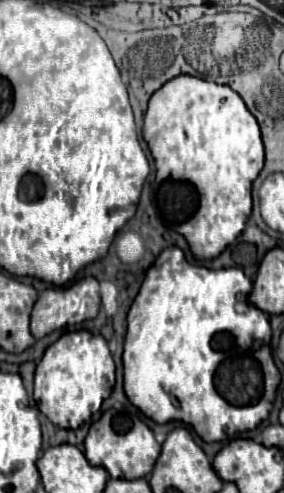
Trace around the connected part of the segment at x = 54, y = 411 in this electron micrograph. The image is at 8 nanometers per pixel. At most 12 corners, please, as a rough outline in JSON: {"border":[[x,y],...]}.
{"border":[[64,333],[36,367],[34,401],[62,429],[116,381],[106,339]]}

